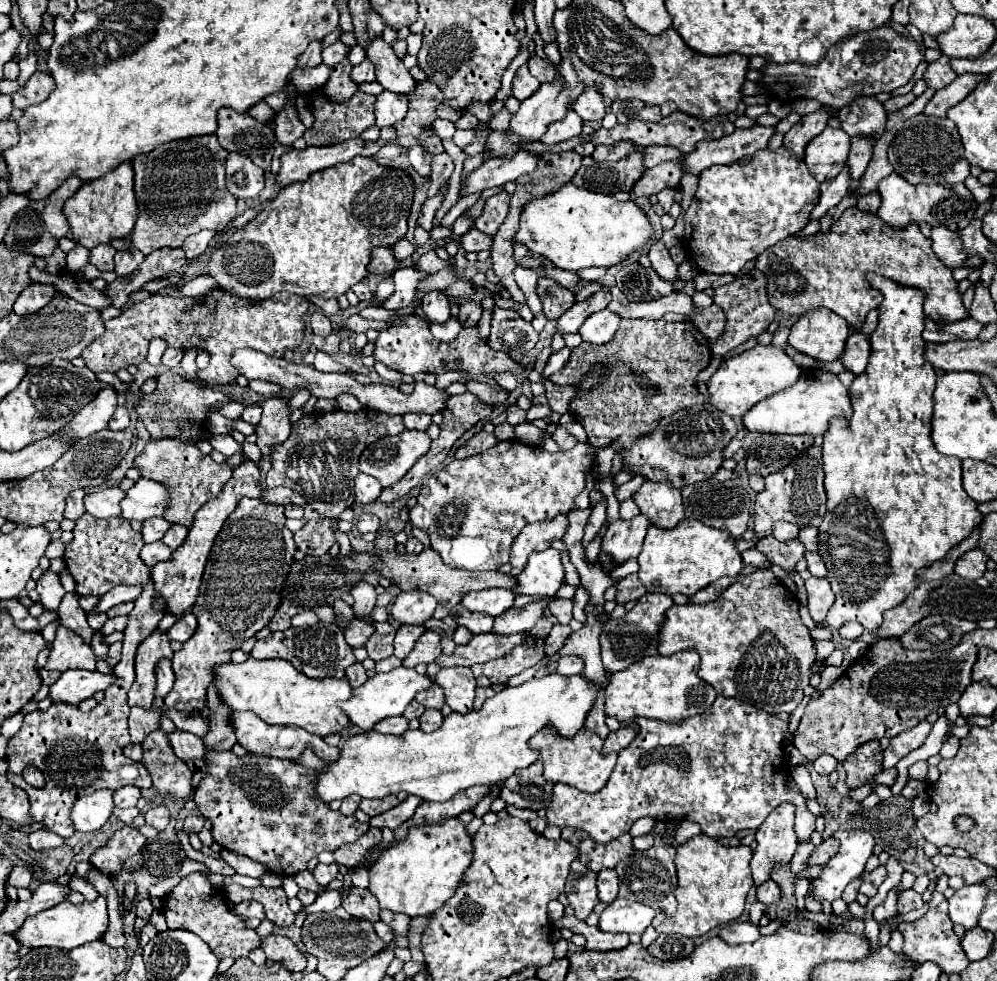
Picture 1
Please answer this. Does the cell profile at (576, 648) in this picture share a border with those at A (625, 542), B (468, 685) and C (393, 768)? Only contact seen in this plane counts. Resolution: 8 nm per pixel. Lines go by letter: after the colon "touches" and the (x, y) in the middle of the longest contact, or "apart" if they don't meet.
A: apart
B: apart
C: touches (592, 679)

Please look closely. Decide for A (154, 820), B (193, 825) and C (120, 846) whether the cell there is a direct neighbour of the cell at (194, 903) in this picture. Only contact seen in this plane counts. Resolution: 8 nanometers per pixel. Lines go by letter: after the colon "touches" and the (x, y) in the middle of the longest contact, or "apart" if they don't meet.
A: apart
B: apart
C: apart

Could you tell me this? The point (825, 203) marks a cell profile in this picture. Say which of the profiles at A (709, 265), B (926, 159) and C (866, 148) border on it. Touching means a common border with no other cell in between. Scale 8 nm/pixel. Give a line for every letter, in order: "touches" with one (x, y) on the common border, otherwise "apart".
A: touches (815, 204)
B: apart
C: touches (848, 173)

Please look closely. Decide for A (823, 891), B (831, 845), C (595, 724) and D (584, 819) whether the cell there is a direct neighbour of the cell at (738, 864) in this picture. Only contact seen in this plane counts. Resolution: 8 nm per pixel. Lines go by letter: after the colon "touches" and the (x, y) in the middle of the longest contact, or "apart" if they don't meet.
A: apart
B: apart
C: apart
D: touches (708, 835)

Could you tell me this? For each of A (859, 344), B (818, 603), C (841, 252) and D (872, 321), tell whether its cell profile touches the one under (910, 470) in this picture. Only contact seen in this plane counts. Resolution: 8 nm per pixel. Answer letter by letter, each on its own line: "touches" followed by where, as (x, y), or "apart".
A: touches (869, 356)
B: touches (834, 598)
C: touches (896, 282)
D: touches (878, 322)

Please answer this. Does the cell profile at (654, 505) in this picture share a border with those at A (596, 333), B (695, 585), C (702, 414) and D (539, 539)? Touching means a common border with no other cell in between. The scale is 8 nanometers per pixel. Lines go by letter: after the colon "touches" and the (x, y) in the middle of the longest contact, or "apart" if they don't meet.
A: apart
B: touches (669, 528)
C: touches (666, 480)
D: apart

